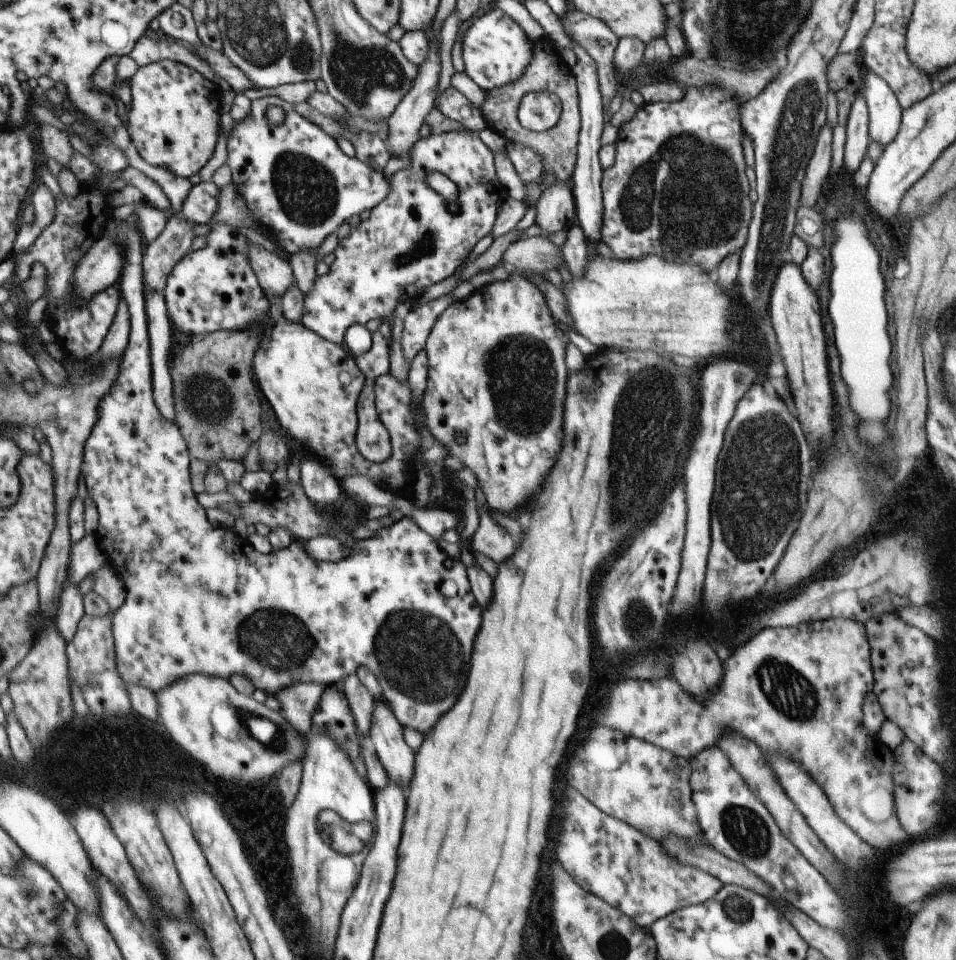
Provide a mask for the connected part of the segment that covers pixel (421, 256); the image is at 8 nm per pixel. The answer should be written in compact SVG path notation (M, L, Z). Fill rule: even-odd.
M469 128L466 132L434 132L425 139L418 138L407 155L411 163L388 178L390 189L384 200L372 208L367 220L350 230L347 238L338 241L329 271L316 277L312 289L303 295L300 323L333 344L342 344L344 332L351 325L364 326L371 318L389 320L399 302L416 300L425 288L452 275L475 243L490 234L498 205L507 197L497 180L492 152ZM431 171L444 174L456 184L457 198L453 206L448 206L442 196L426 185L424 176Z

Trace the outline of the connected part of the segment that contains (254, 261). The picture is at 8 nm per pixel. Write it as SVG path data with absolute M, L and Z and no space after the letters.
M246 241L248 242L248 261L258 285L267 297L273 299L281 297L288 287L294 284L289 263Z

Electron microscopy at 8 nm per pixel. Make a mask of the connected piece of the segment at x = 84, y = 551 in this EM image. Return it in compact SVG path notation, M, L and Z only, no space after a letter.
M84 535L79 542L71 544L68 555L68 579L77 586L89 572L94 572L107 564L105 554L94 535Z

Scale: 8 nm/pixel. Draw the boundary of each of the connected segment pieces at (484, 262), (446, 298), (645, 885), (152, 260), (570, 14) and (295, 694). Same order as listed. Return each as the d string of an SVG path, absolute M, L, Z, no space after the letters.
M513 230L502 237L493 239L483 254L463 268L463 271L460 273L461 279L459 282L468 280L476 272L490 271L495 266L501 264L502 254L505 252L505 249L513 241L519 239L522 233L523 231Z
M449 293L443 294L426 304L410 309L402 320L400 345L404 359L408 363L417 351L424 348L429 329L433 326L435 319L452 302Z
M565 788L563 826L557 842L561 844L557 844L555 854L563 870L583 890L603 898L609 906L619 908L641 928L649 928L655 920L677 908L709 900L722 887L717 878L705 871L673 860L655 840L605 816L573 788Z
M180 212L176 213L153 242L143 244L142 283L145 289L162 292L175 263L190 250L195 237L190 225Z
M577 9L571 11L565 11L564 17L558 18L559 24L565 33L565 36L571 41L575 40L581 47L583 47L588 55L595 61L596 73L598 76L598 87L600 90L604 118L604 124L609 122L610 115L607 113L609 101L613 98L618 89L620 88L617 76L615 76L615 70L612 66L612 54L618 43L618 38L609 30L609 27L599 19L590 17Z
M299 683L280 689L277 694L283 708L281 714L296 731L301 732L301 736L310 730L310 718L324 688L315 683Z

